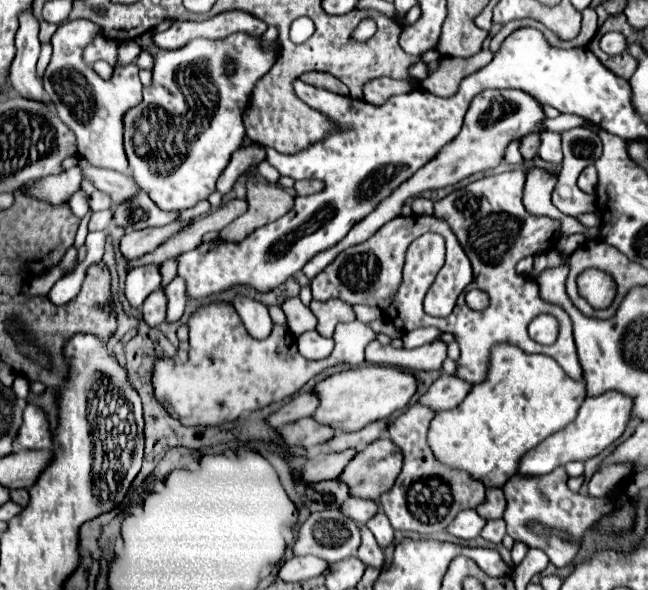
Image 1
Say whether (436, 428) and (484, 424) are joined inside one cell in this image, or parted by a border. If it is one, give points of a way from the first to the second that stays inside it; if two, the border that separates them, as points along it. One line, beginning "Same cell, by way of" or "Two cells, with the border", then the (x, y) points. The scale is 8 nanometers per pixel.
Same cell, by way of (460, 424)

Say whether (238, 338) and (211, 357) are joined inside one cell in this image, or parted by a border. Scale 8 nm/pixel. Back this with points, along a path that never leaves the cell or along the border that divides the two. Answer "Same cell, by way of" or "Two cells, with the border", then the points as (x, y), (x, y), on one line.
Same cell, by way of (236, 346)

